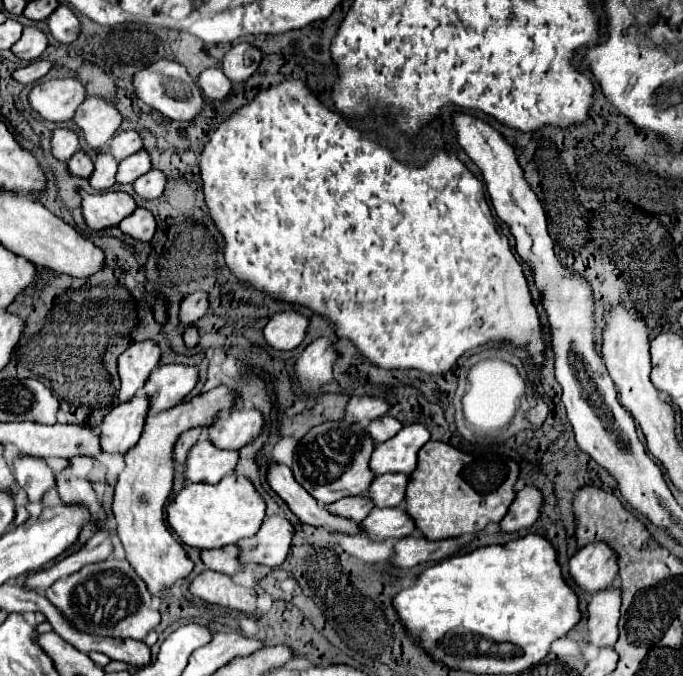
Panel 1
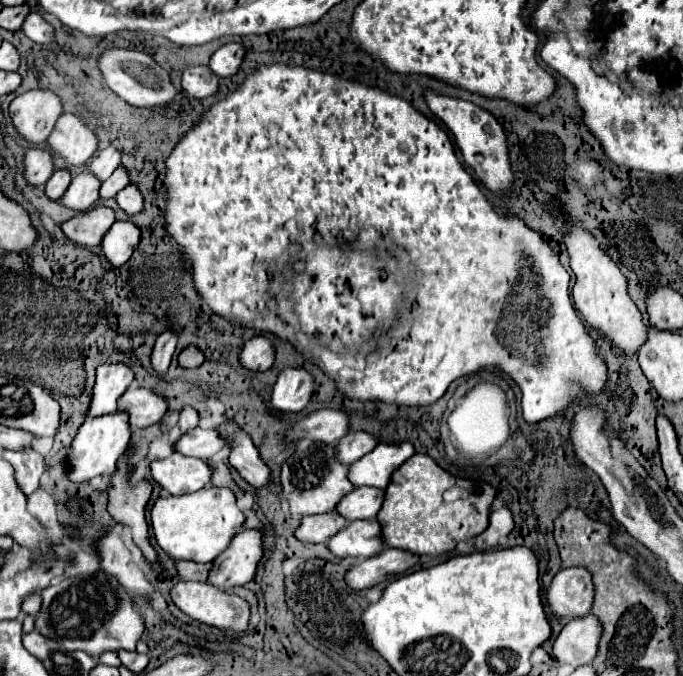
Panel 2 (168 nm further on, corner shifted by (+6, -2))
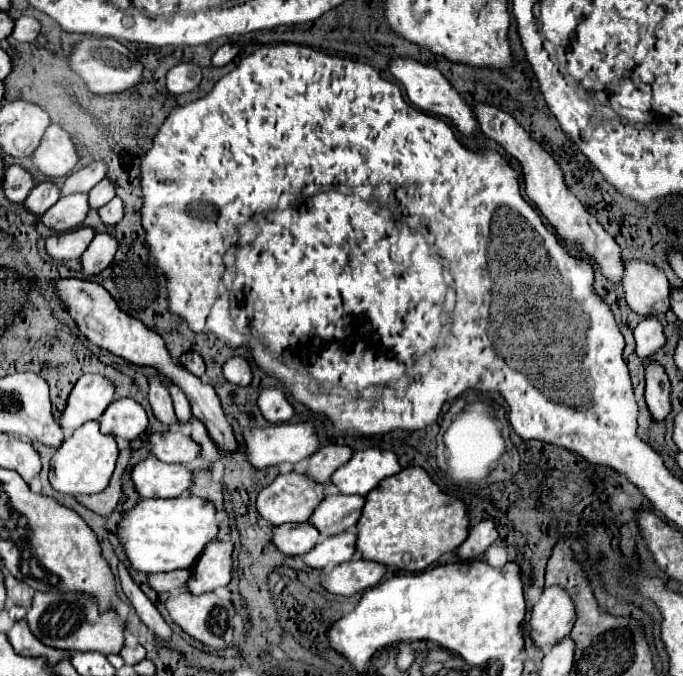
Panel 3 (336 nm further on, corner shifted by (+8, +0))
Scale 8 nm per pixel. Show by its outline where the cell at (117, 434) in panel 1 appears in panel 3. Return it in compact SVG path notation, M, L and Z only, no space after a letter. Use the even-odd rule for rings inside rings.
M88 421L82 427L78 427L72 437L64 439L64 443L58 447L50 461L50 485L58 493L66 495L92 495L102 491L114 471L118 459L118 445L116 437L102 435L100 425L96 421Z

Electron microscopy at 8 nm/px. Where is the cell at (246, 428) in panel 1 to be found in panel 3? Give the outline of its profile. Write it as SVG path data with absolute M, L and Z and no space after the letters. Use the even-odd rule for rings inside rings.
M180 431L152 433L148 437L150 453L164 463L190 463L198 457L200 445L196 445L188 435Z

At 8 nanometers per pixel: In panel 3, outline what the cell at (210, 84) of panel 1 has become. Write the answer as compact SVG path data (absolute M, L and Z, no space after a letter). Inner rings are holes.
M178 63L166 73L166 87L170 93L180 95L180 93L188 93L188 91L196 89L200 79L202 79L202 71L198 65Z

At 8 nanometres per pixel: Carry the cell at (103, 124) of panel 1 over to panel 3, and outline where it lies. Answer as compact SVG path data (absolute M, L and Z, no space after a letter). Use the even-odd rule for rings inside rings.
M50 125L32 155L34 169L50 179L56 179L68 175L76 161L78 153L70 135L60 125Z

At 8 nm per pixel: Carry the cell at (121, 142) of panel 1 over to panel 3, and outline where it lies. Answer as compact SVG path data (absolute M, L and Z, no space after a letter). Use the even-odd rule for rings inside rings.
M92 163L80 171L74 171L62 181L60 197L72 195L72 193L88 193L104 177L106 177L106 165L104 163Z

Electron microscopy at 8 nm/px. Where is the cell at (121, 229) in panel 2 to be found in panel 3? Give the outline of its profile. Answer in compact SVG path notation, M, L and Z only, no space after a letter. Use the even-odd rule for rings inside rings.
M106 233L94 235L88 249L80 257L82 273L90 277L102 273L112 263L116 249L118 249L118 241L112 235L106 235Z

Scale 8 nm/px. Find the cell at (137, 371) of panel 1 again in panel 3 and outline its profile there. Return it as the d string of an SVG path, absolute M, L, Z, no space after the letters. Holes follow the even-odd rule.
M82 375L72 387L58 423L62 429L78 429L86 421L98 421L114 397L114 385L102 375Z

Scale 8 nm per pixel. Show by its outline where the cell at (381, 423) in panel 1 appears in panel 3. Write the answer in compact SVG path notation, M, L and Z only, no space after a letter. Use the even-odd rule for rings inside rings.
M344 445L322 447L310 457L304 469L304 475L308 475L314 483L326 483L332 477L332 473L338 467L342 467L350 457L352 457L350 447L344 447Z

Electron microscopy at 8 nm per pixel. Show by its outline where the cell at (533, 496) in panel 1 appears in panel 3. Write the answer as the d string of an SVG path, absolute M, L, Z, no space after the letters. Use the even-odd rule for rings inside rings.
M484 519L480 521L478 525L474 525L470 529L470 535L468 539L458 547L456 555L460 561L470 561L470 559L478 559L484 555L484 551L496 541L498 537L498 531L496 531L496 525L490 521L490 519Z

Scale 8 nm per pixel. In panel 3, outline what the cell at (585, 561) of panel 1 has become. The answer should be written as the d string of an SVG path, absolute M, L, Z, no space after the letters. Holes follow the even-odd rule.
M560 587L544 589L540 601L532 607L530 621L526 623L532 643L546 649L570 635L574 627L574 603Z

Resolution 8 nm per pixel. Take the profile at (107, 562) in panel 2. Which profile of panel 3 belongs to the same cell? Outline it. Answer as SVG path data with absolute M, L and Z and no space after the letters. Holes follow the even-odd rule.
M120 563L118 565L118 571L120 571L120 583L122 583L122 591L124 591L124 595L128 597L128 601L132 603L132 607L136 609L136 613L138 613L138 617L144 621L144 625L148 627L148 629L152 629L154 631L154 635L158 637L158 639L162 639L162 641L170 641L170 637L172 637L172 629L170 629L170 625L162 619L162 615L158 613L158 609L152 605L152 601L140 591L140 587L132 581L132 577L128 575L128 571L126 571L126 567Z

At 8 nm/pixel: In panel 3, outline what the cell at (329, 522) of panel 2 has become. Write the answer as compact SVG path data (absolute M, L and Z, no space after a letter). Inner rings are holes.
M284 523L282 527L276 527L272 533L274 547L284 553L286 557L304 555L310 551L320 539L320 533L310 523Z

